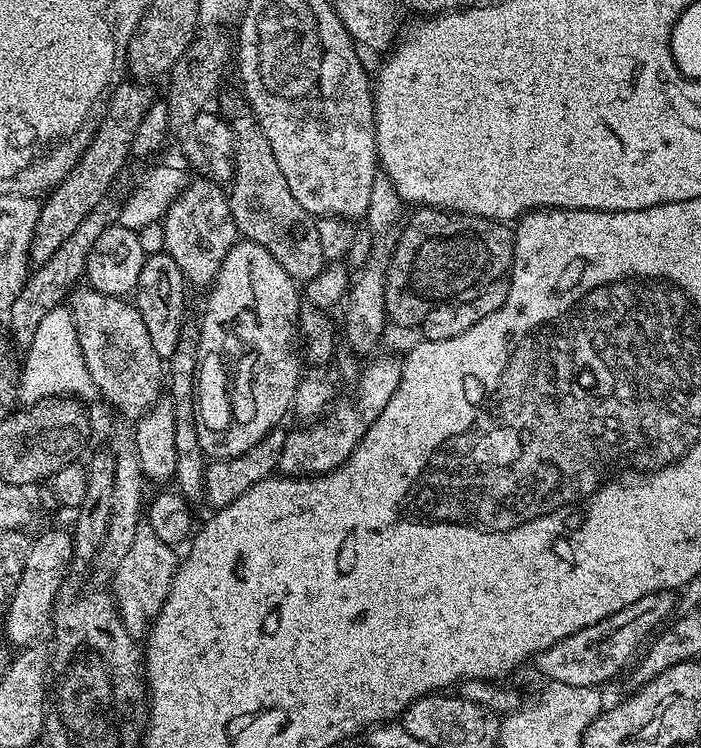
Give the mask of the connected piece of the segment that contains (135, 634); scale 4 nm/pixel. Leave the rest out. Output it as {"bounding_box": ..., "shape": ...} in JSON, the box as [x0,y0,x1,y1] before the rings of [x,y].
{"bounding_box":[110,526,178,638],"shape":[[[147,526],[141,527],[134,538],[134,546],[130,546],[126,558],[122,558],[110,581],[110,592],[115,599],[116,608],[133,638],[143,637],[151,628],[164,599],[168,597],[168,591],[172,589],[172,578],[178,567],[178,556],[172,552],[175,552],[173,545],[162,542],[162,538],[154,535]]]}

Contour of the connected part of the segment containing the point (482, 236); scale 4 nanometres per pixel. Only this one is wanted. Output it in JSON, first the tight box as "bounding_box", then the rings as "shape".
{"bounding_box":[384,206,516,329],"shape":[[[427,206],[413,212],[416,213],[412,221],[403,225],[400,249],[392,252],[384,303],[391,323],[415,329],[426,318],[429,308],[449,298],[475,293],[501,279],[511,269],[516,237],[507,223],[490,218]]]}

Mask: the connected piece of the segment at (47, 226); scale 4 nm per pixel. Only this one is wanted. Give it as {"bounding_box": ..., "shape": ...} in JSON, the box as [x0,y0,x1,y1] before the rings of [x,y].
{"bounding_box":[28,83,154,265],"shape":[[[117,83],[112,89],[102,122],[92,135],[92,140],[88,143],[82,158],[78,158],[70,174],[66,174],[66,178],[62,178],[62,182],[47,193],[46,199],[41,203],[38,226],[34,226],[34,238],[28,250],[28,259],[33,265],[44,264],[48,258],[53,257],[58,246],[62,245],[62,242],[66,241],[66,238],[81,225],[82,220],[100,202],[105,201],[108,187],[115,182],[116,175],[127,162],[128,156],[133,155],[134,130],[138,130],[138,122],[142,120],[142,114],[146,114],[146,110],[152,105],[154,93],[148,89],[151,87],[147,83],[124,83]]]}

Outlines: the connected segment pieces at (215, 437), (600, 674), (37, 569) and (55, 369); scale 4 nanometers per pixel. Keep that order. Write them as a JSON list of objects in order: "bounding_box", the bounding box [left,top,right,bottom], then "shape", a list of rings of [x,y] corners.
[{"bounding_box":[195,239,302,458],"shape":[[[245,239],[237,242],[230,250],[230,254],[226,254],[226,258],[216,275],[216,280],[207,289],[206,295],[208,295],[208,305],[204,308],[204,321],[200,320],[198,324],[200,330],[200,357],[199,368],[196,372],[195,389],[198,442],[201,443],[201,449],[204,451],[205,457],[223,458],[226,456],[237,456],[246,450],[250,450],[250,446],[254,446],[264,435],[271,432],[273,428],[281,423],[276,416],[276,328],[282,330],[282,324],[298,326],[294,322],[294,314],[300,314],[302,296],[298,291],[297,281],[292,280],[290,274],[286,274],[286,270],[282,270],[282,266],[278,266],[274,255],[266,250],[265,246],[260,246],[258,242]]]},{"bounding_box":[534,591,676,686],"shape":[[[671,591],[646,594],[646,598],[638,598],[638,602],[634,602],[629,608],[623,608],[621,612],[615,612],[609,620],[594,622],[594,626],[586,626],[562,638],[562,642],[542,650],[540,655],[535,657],[534,665],[536,664],[537,670],[554,683],[603,686],[607,680],[614,679],[624,667],[627,669],[633,663],[645,641],[673,615],[675,602],[676,597]]]},{"bounding_box":[4,531,73,646],"shape":[[[67,531],[44,532],[37,540],[29,543],[27,552],[24,553],[24,569],[12,597],[8,599],[4,612],[4,632],[8,635],[7,643],[28,646],[40,631],[47,629],[50,617],[58,602],[56,594],[60,590],[60,583],[68,572],[68,563],[73,563],[72,537]]]},{"bounding_box":[18,307,97,405],"shape":[[[56,307],[37,326],[33,344],[29,346],[22,360],[22,371],[18,385],[18,396],[25,405],[38,403],[51,396],[76,397],[87,401],[87,396],[97,395],[94,382],[86,370],[82,350],[78,346],[78,334],[74,330],[74,318],[67,307]]]}]

